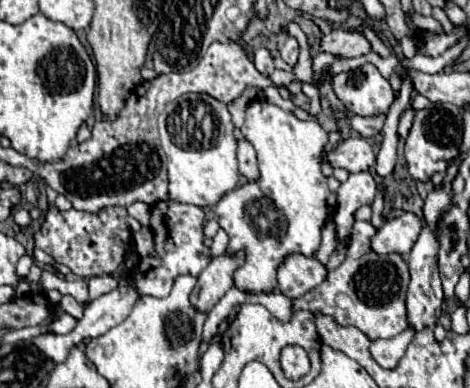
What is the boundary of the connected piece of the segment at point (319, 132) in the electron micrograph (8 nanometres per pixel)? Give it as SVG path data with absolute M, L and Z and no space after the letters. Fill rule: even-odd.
M269 102L249 104L241 132L257 152L261 178L225 194L215 206L215 218L219 226L229 234L227 252L247 252L245 264L235 270L235 286L243 292L271 292L277 288L277 266L285 260L285 256L293 252L301 252L305 256L315 254L321 242L321 228L333 214L335 194L327 188L327 178L321 174L321 152L327 144L327 132L317 122L303 122L293 112L281 110L279 106Z

